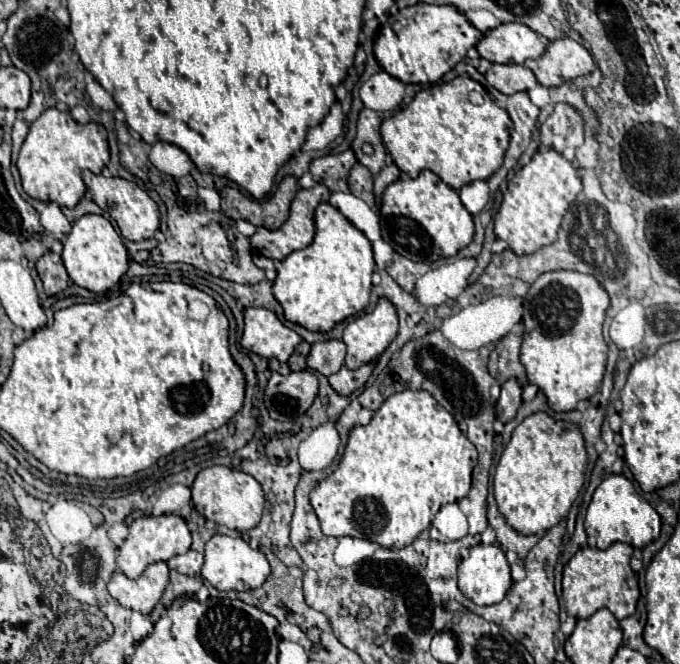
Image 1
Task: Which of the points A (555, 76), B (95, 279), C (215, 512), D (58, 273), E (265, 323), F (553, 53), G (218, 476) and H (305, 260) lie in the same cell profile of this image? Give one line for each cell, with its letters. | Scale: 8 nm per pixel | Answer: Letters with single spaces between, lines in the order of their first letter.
A F
B
C G
D
E
H

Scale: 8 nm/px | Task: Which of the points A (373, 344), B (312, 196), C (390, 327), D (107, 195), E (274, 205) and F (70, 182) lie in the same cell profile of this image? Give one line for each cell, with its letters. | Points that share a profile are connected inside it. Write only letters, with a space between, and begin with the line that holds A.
A C
B
D
E
F

